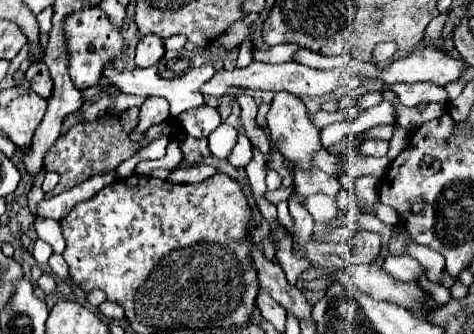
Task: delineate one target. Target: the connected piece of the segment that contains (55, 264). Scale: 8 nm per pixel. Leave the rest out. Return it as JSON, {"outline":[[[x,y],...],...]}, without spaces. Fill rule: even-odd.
{"outline":[[[53,254],[53,256],[49,258],[49,268],[51,268],[51,272],[53,272],[55,276],[59,276],[65,284],[71,282],[71,280],[69,280],[69,268],[67,268],[67,262],[63,260],[61,254]]]}

